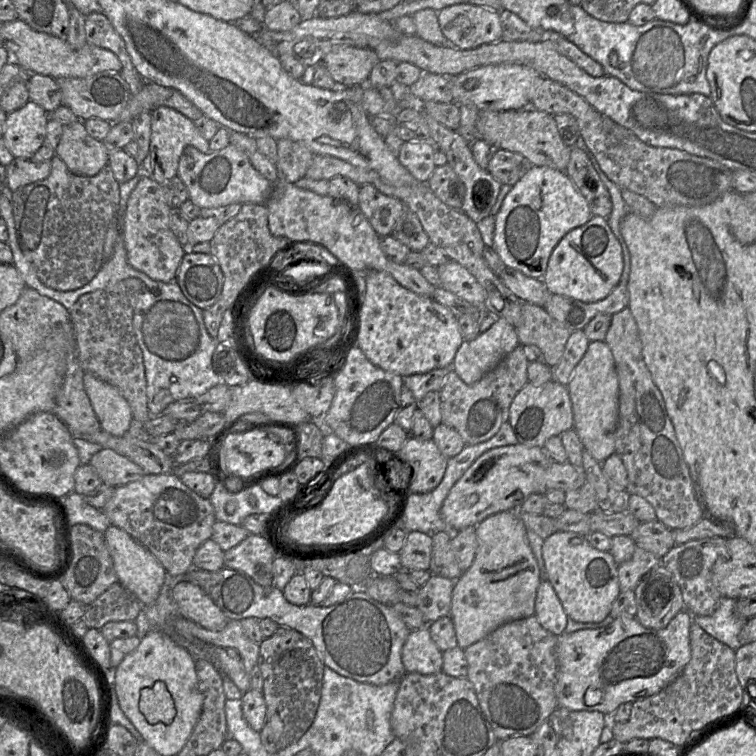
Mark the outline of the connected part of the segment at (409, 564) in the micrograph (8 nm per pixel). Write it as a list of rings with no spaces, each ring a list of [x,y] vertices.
[[[408,532],[399,552],[402,569],[406,571],[429,570],[432,553],[432,534]]]

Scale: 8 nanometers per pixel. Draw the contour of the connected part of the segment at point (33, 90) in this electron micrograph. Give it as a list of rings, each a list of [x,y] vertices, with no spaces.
[[[29,74],[27,79],[29,99],[47,113],[62,105],[62,93],[57,80],[41,74]]]

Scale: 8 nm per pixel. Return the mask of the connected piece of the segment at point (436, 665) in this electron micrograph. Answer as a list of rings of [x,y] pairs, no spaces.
[[[425,626],[410,632],[402,648],[402,663],[406,673],[433,675],[442,671],[442,655]]]

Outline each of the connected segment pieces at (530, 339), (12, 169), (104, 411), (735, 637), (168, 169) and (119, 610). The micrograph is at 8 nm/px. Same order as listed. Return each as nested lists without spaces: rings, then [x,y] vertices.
[[[524,302],[520,325],[515,327],[521,345],[536,345],[544,354],[545,362],[553,367],[560,361],[571,331],[553,319],[546,310],[538,305]]]
[[[14,158],[6,166],[6,191],[12,193],[36,181],[46,179],[51,170],[51,161],[36,163],[31,159]]]
[[[84,372],[83,384],[101,429],[116,437],[125,435],[132,413],[120,391],[90,372]]]
[[[721,597],[719,605],[710,616],[692,615],[692,622],[697,623],[709,635],[736,651],[742,645],[739,634],[748,619],[736,612],[737,600]]]
[[[159,106],[151,112],[151,139],[149,152],[141,164],[141,174],[147,175],[159,184],[177,176],[179,159],[183,149],[194,146],[202,153],[210,153],[209,141],[203,137],[194,122],[177,110]]]
[[[115,582],[92,603],[82,617],[88,628],[101,629],[110,621],[135,621],[141,602],[121,583]]]

